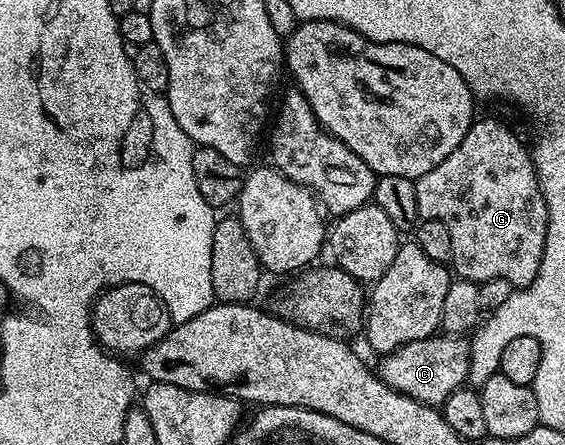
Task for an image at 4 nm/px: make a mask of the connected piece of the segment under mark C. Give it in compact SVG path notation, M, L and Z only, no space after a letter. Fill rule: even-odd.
M433 335L426 339L418 339L414 343L401 345L390 353L379 358L378 372L391 389L402 395L410 395L410 399L421 401L427 405L443 406L444 401L454 390L461 388L468 380L468 368L472 362L470 341L464 335Z

